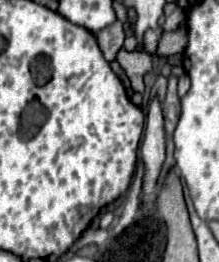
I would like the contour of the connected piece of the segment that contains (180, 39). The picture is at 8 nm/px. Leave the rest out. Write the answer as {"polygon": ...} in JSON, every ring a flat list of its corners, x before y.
{"polygon":[[179,28,175,32,165,32,161,36,161,44,157,48,157,56,171,56,185,50,187,44,187,32,185,28]]}

